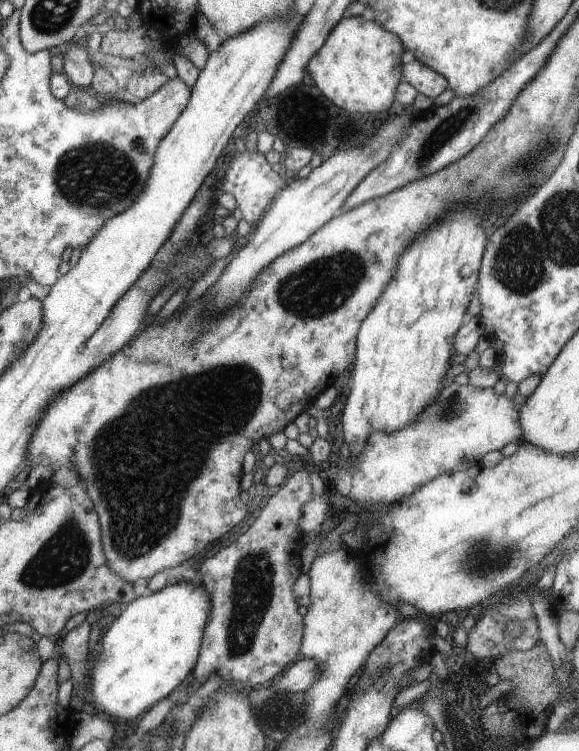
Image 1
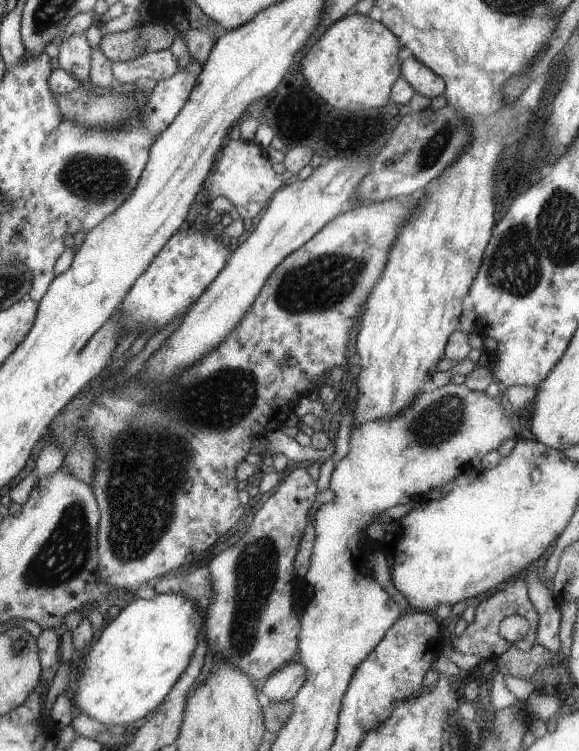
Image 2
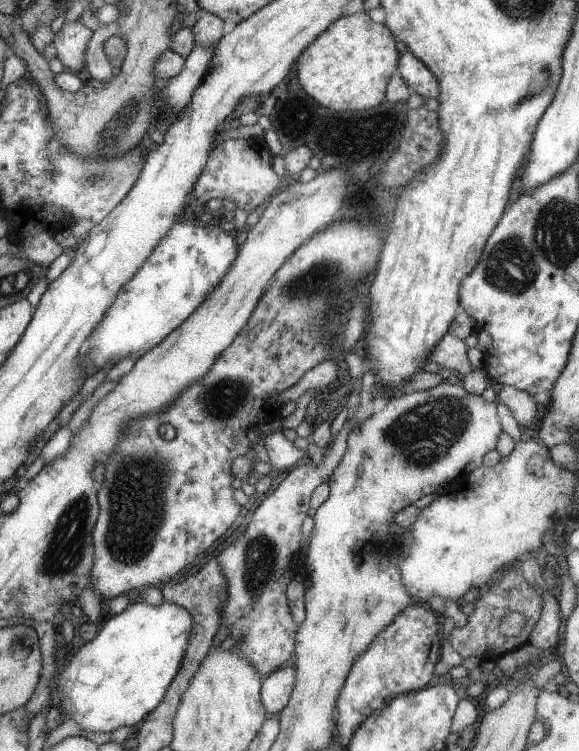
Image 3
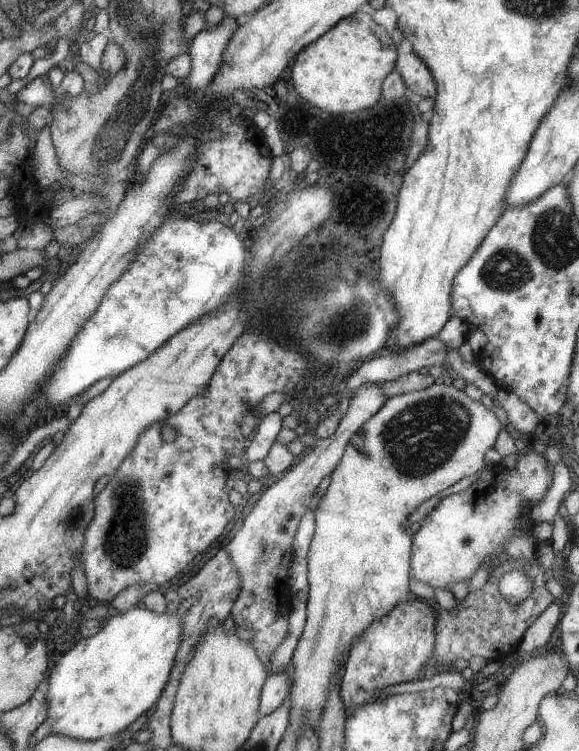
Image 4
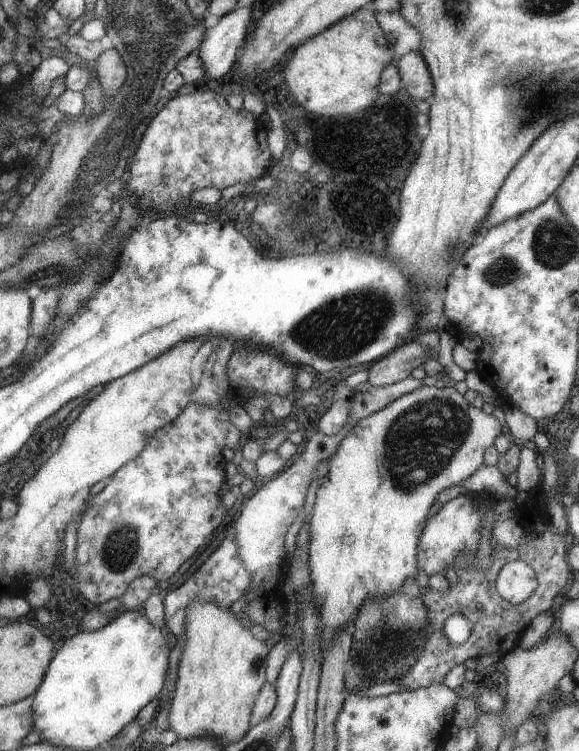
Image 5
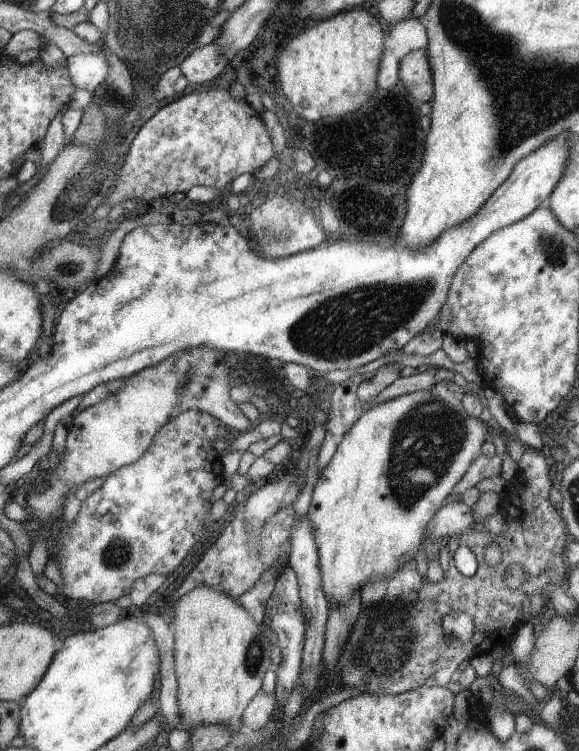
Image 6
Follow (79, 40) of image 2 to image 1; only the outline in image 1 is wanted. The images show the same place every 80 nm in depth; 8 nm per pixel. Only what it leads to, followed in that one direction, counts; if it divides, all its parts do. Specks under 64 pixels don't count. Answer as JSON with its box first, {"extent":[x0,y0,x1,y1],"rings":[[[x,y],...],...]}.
{"extent":[62,48,95,89],"rings":[[[71,48],[63,54],[65,65],[62,74],[68,82],[78,88],[90,89],[95,68],[89,61],[89,48]]]}

